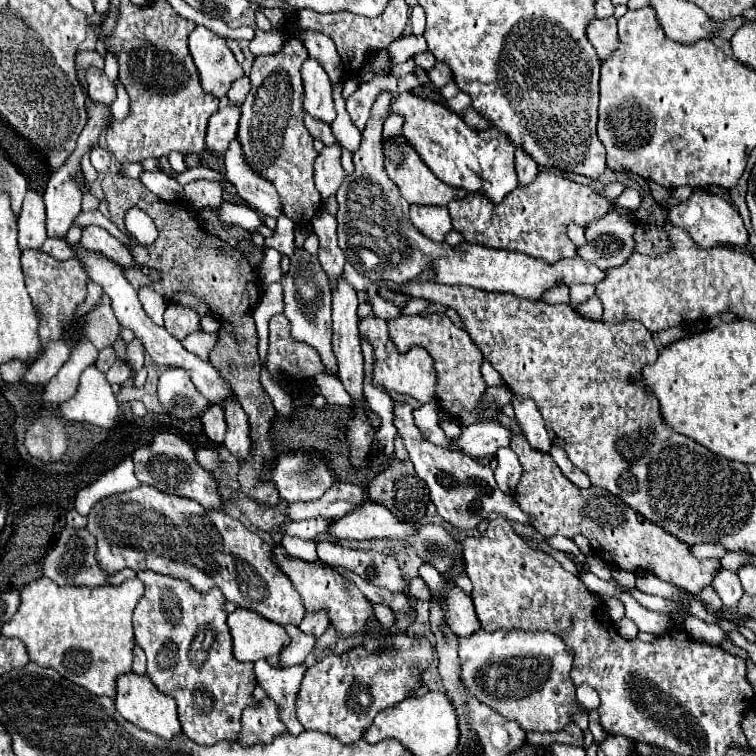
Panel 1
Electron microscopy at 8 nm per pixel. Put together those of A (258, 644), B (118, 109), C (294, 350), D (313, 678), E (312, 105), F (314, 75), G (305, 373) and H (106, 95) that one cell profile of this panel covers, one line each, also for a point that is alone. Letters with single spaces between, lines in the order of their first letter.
A
B
C G
D
E F
H

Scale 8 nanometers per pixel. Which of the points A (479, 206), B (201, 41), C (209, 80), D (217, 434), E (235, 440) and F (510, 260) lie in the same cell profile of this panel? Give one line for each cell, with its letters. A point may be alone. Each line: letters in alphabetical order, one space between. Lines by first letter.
A
B C
D
E
F

